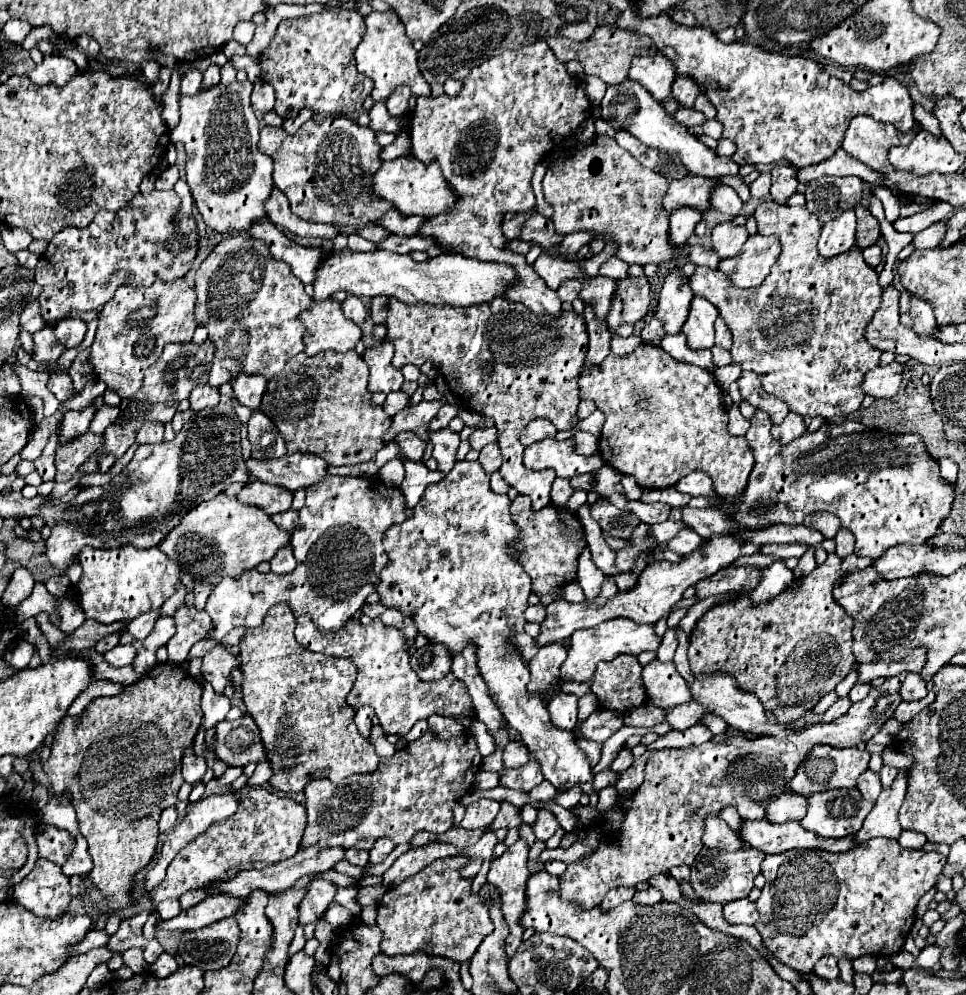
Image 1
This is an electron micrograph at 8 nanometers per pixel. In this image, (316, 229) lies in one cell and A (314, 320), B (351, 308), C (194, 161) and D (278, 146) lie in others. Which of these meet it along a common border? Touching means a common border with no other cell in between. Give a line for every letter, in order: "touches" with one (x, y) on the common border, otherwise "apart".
A: apart
B: apart
C: touches (265, 202)
D: touches (295, 213)

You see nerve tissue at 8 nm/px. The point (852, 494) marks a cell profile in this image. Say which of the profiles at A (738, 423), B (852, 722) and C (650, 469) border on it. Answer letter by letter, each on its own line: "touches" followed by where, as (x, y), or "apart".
A: touches (748, 428)
B: apart
C: touches (713, 480)

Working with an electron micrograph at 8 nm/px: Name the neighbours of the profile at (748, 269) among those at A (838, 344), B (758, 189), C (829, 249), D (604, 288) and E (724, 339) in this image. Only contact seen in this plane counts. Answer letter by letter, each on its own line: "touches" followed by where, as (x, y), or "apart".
A: touches (767, 274)
B: apart
C: apart
D: apart
E: apart

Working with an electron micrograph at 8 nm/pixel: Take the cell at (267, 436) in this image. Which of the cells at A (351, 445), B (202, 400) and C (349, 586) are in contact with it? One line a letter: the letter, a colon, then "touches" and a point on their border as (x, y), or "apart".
A: touches (275, 427)
B: apart
C: apart

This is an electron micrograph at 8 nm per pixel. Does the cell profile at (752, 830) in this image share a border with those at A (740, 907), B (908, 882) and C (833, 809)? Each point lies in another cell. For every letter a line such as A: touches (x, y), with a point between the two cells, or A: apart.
A: apart
B: touches (814, 848)
C: touches (822, 835)

